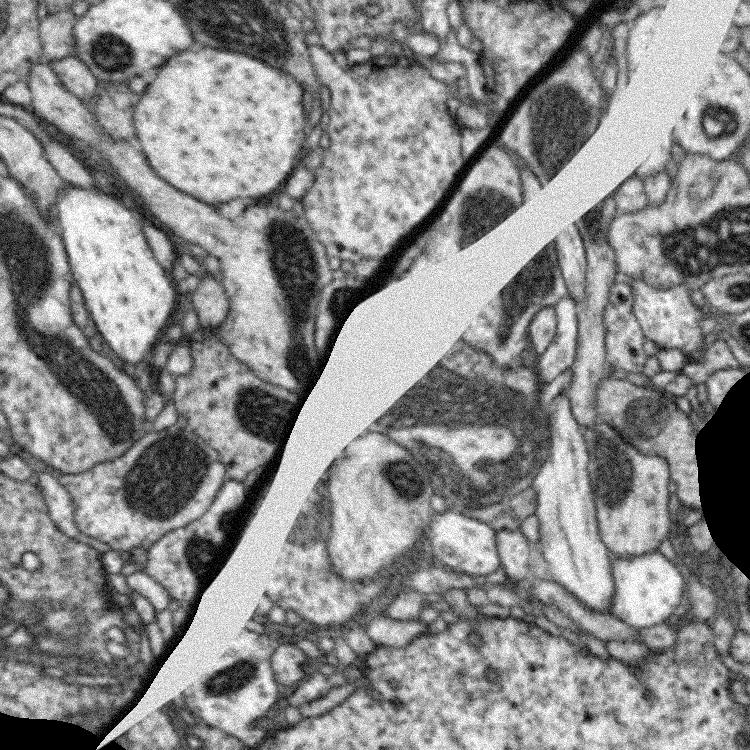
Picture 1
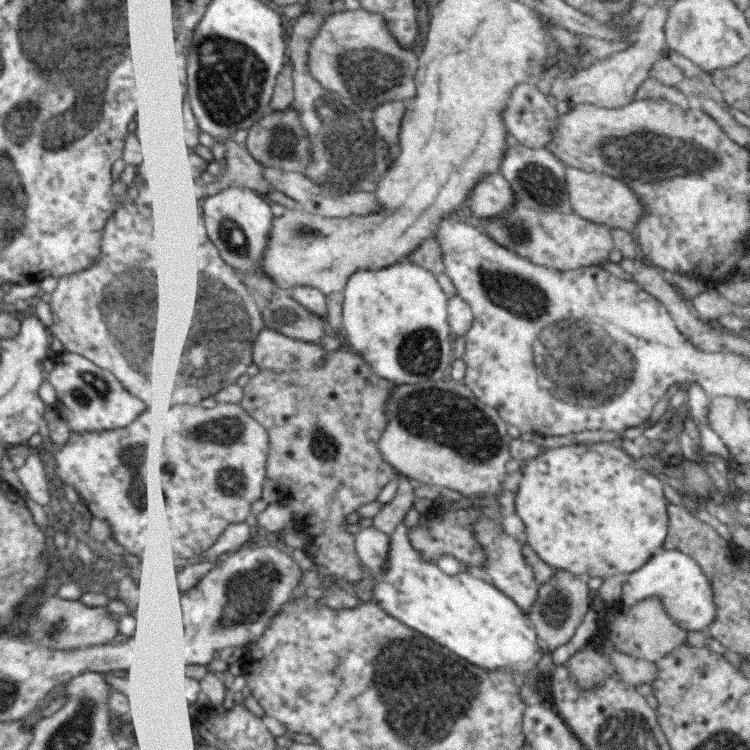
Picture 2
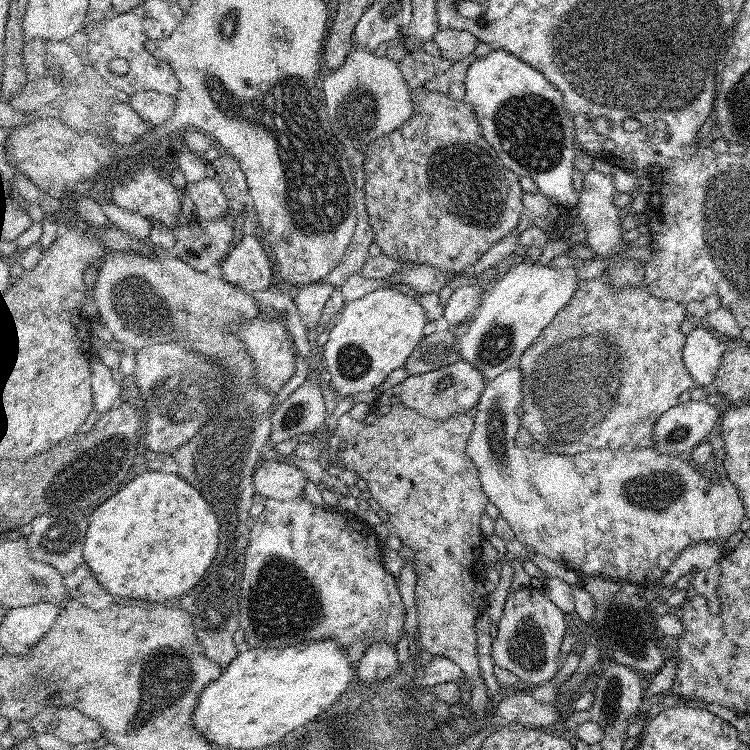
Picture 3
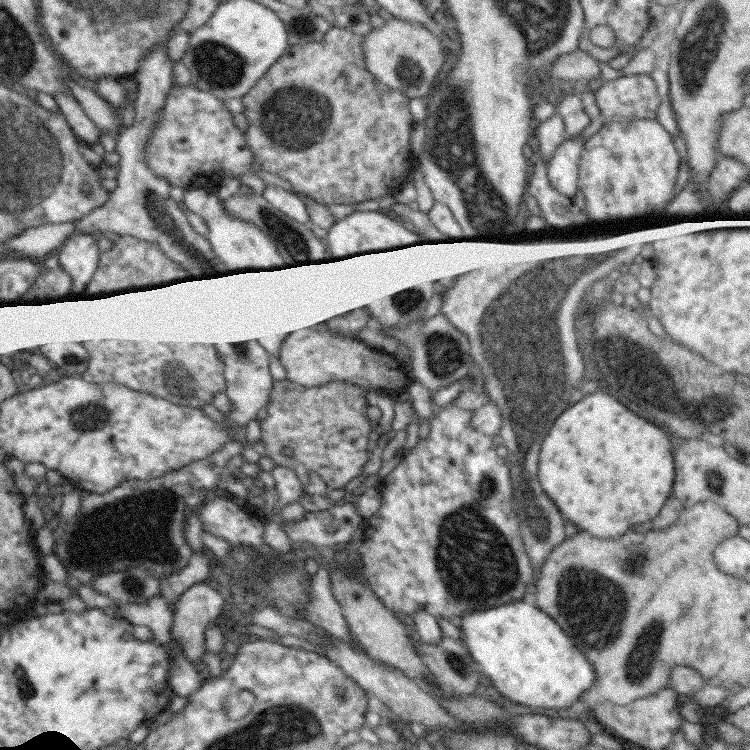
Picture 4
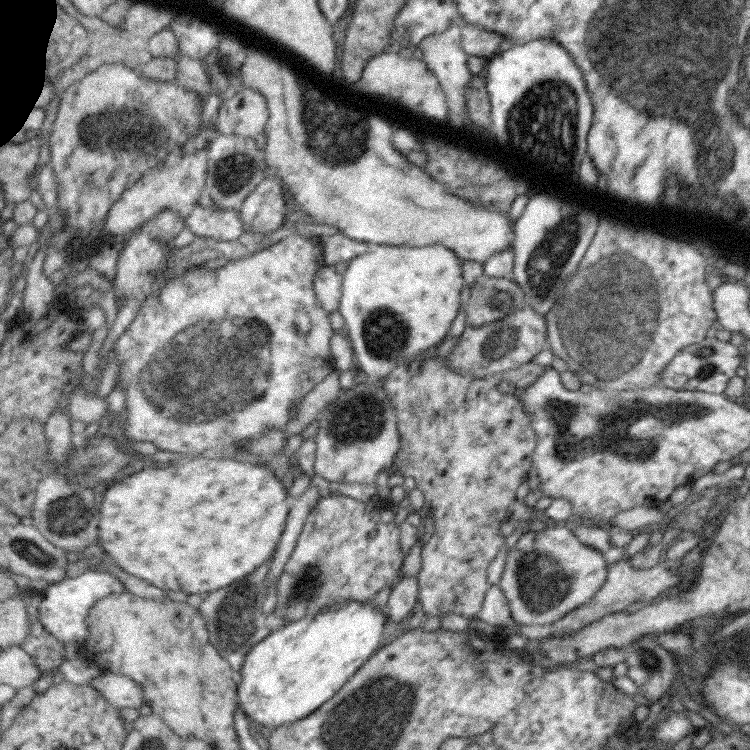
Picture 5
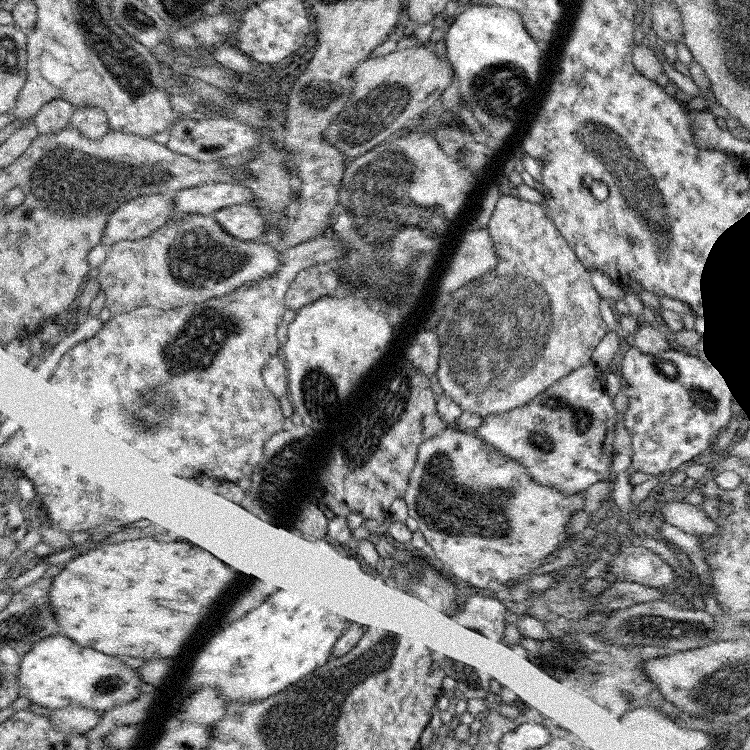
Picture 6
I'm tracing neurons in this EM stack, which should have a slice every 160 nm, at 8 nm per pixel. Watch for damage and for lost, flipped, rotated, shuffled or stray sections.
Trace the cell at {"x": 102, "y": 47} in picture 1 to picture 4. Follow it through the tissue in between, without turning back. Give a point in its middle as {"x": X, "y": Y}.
{"x": 736, "y": 557}

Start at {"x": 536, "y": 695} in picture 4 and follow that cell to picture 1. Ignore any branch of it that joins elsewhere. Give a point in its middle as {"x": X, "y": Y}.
{"x": 127, "y": 294}

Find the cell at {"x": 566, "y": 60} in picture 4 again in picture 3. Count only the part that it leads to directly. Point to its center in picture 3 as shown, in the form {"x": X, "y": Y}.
{"x": 155, "y": 108}

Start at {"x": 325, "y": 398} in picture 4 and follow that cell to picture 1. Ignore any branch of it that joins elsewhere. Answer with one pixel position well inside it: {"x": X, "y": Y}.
{"x": 254, "y": 424}

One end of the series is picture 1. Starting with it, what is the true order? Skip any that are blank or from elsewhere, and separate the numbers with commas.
1, 6, 2, 5, 3, 4

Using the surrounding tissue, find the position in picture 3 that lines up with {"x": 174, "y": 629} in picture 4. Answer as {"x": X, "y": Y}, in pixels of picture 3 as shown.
{"x": 594, "y": 716}

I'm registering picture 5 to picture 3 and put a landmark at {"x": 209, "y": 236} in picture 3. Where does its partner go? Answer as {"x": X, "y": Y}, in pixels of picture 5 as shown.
{"x": 210, "y": 197}

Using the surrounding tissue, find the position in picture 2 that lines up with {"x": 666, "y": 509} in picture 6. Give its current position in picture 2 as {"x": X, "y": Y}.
{"x": 22, "y": 490}

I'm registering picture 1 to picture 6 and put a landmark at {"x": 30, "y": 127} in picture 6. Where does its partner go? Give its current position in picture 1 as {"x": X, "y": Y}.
{"x": 613, "y": 82}

